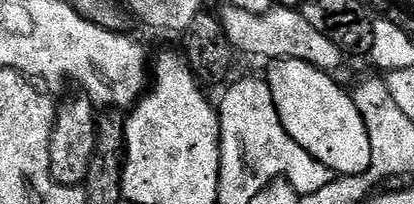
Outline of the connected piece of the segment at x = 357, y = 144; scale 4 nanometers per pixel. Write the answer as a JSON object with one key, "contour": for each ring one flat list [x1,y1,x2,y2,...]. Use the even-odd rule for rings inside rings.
{"contour":[[283,57,269,62,270,65,264,74,264,80,272,91,272,99,276,103,276,111,280,115,280,123,284,123,284,131,312,155,324,167,328,167,339,178,360,176,369,169,372,163,372,143,369,142,369,131,361,117,360,111,353,96,342,90,342,85,337,81,337,76,331,75,327,70,314,67,304,59]]}

